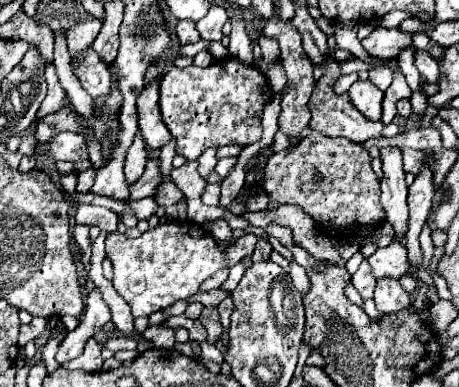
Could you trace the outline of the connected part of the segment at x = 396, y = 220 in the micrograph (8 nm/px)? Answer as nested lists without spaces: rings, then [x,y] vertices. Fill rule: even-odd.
[[[397,147],[381,149],[383,161],[383,181],[381,181],[381,205],[385,209],[385,221],[395,229],[395,239],[405,247],[405,233],[409,229],[409,209],[407,209],[407,185],[405,171],[401,163],[401,151]]]

